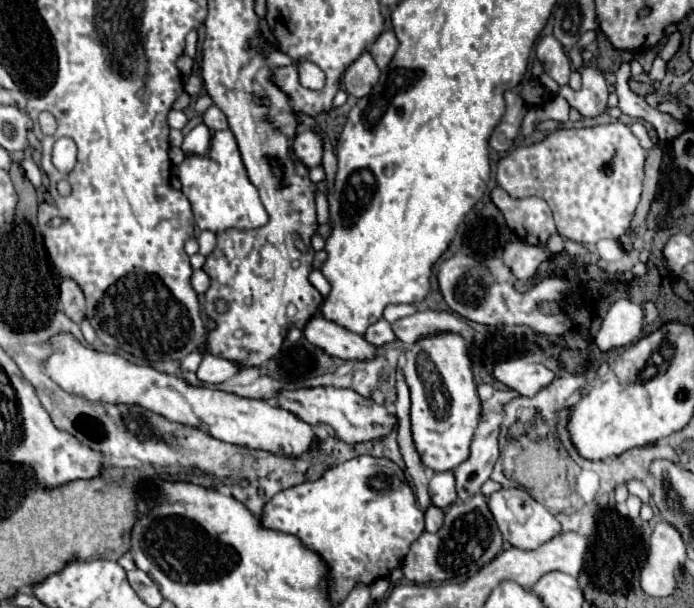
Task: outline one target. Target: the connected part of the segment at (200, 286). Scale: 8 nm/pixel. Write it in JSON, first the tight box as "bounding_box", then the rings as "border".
{"bounding_box":[192,270,210,294],"border":[[[196,270],[196,272],[192,274],[192,288],[194,288],[198,294],[204,294],[204,292],[208,290],[208,286],[210,286],[208,274],[206,274],[204,270]]]}

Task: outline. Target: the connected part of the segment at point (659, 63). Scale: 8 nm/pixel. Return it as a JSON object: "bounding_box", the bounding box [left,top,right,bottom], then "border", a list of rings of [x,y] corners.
{"bounding_box":[648,56,666,82],"border":[[[658,56],[652,64],[652,70],[648,72],[648,78],[654,80],[654,82],[662,82],[664,80],[664,74],[666,74],[666,62]]]}

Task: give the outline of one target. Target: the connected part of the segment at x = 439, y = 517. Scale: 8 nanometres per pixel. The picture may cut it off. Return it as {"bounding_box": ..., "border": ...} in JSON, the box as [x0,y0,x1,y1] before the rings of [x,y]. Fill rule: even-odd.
{"bounding_box":[424,506,444,532],"border":[[[430,506],[426,510],[424,518],[426,518],[426,532],[436,532],[444,524],[444,512],[440,508],[436,508],[436,506]]]}

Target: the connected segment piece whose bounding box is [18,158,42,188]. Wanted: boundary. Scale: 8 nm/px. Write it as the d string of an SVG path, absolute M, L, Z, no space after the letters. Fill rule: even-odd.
M22 158L18 164L22 166L26 178L28 178L36 188L38 188L38 186L42 184L42 170L40 170L40 168L30 160L30 158Z

